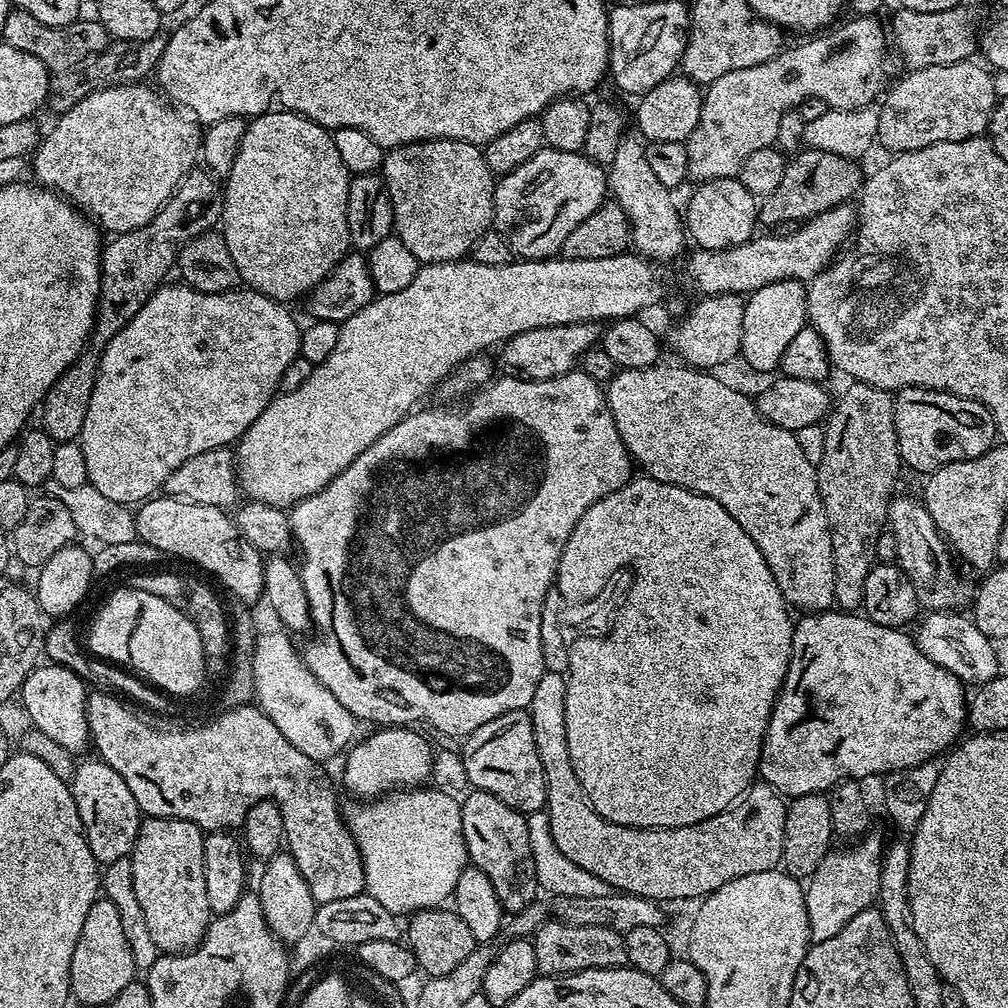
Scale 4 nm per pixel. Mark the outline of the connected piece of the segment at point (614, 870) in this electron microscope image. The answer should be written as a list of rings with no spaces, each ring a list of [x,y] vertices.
[[[545,671],[542,678],[538,678],[538,687],[534,689],[534,698],[526,711],[532,716],[534,742],[538,746],[538,758],[542,758],[542,770],[546,778],[546,811],[550,818],[550,834],[554,834],[558,850],[562,850],[562,854],[566,854],[570,862],[578,862],[582,870],[590,870],[590,874],[602,878],[602,882],[606,882],[609,889],[645,896],[647,900],[665,902],[664,900],[695,901],[697,898],[709,896],[711,892],[718,890],[718,886],[734,878],[771,872],[783,861],[788,804],[776,789],[763,782],[753,783],[742,799],[722,814],[706,818],[702,822],[694,822],[690,826],[631,828],[615,824],[598,815],[593,810],[592,803],[584,797],[578,774],[574,774],[574,762],[570,762],[570,746],[566,746],[567,689],[565,673]]]

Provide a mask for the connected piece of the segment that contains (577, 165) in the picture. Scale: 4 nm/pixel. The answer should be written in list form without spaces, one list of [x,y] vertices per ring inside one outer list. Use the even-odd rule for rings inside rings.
[[[543,147],[530,162],[495,181],[492,223],[506,238],[517,257],[546,260],[563,249],[566,238],[578,222],[586,222],[609,195],[605,169],[580,152],[563,152]]]

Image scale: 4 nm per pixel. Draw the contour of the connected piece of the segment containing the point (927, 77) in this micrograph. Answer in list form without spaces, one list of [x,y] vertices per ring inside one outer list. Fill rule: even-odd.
[[[972,63],[913,68],[893,88],[891,85],[883,97],[880,121],[874,124],[879,147],[899,154],[938,142],[970,140],[987,133],[992,109],[998,103],[993,73],[987,67],[979,68]]]

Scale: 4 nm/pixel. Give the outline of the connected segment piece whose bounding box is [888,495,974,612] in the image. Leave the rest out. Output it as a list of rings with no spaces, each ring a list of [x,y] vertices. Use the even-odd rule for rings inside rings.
[[[897,495],[888,506],[888,524],[898,542],[897,561],[903,572],[910,578],[910,582],[914,582],[914,590],[920,599],[921,609],[931,610],[933,612],[950,612],[963,609],[963,604],[966,603],[965,605],[967,605],[973,599],[973,585],[968,585],[960,577],[960,572],[956,569],[957,561],[950,551],[950,545],[941,536],[939,530],[936,529],[936,525],[929,518],[923,503],[917,497],[915,500],[912,496]]]

